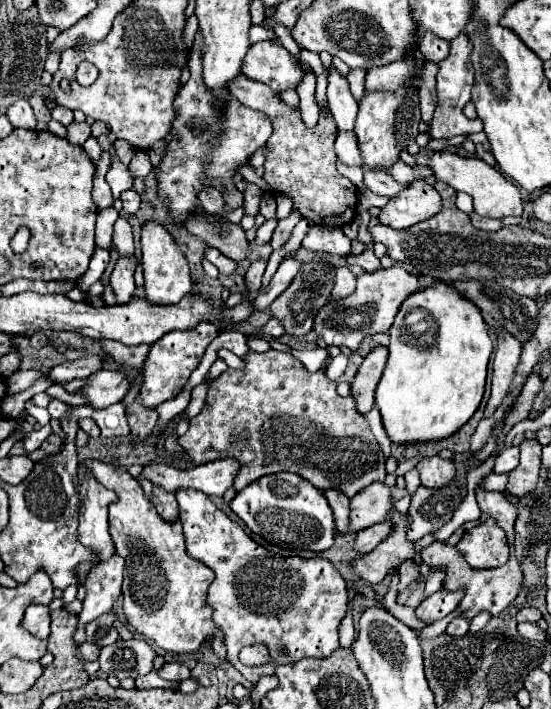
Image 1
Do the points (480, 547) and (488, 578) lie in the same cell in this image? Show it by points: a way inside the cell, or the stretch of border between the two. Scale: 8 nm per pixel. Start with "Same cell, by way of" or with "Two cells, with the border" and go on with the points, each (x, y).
Two cells, with the border (463, 556), (464, 562), (467, 562), (468, 566), (472, 567), (472, 570), (483, 570), (488, 568), (500, 567), (505, 563)

